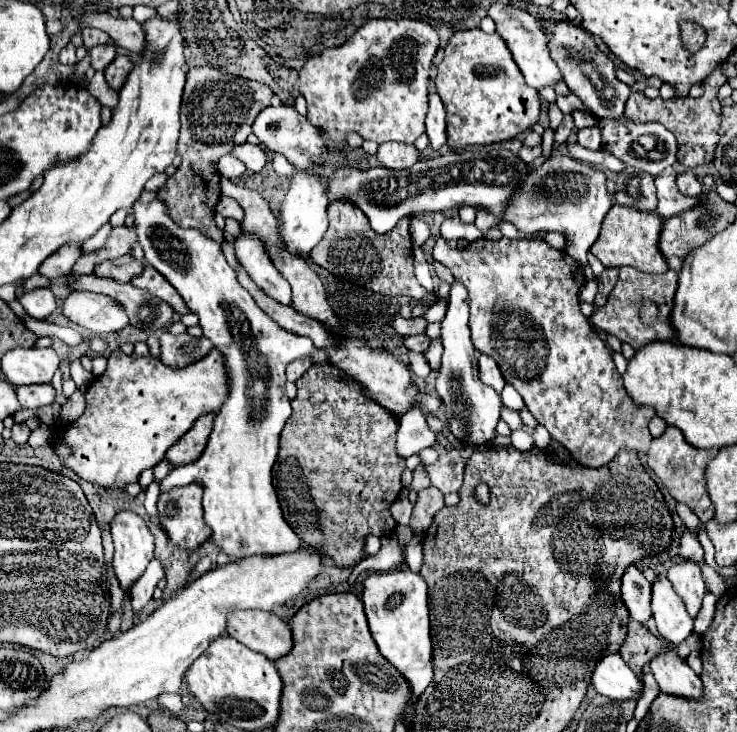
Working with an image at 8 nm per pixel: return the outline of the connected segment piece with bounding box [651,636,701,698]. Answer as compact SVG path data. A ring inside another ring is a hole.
M657 636L657 638L661 642L661 650L651 660L651 672L653 672L661 692L685 696L685 698L699 698L699 694L701 694L699 676L677 654L677 644L671 644L661 636Z

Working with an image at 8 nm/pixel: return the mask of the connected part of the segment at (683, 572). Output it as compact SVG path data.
M693 560L677 562L667 570L667 576L671 578L675 592L683 598L689 614L695 618L695 614L699 612L703 594L707 592L699 564Z

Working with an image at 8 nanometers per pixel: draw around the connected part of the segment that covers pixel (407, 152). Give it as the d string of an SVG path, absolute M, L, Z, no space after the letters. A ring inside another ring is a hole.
M383 142L379 144L379 152L377 152L377 160L389 170L411 168L419 158L421 154L415 146L407 146L401 142Z

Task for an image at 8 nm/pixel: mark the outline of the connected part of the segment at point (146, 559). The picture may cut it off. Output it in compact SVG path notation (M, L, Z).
M119 512L111 522L111 536L115 544L115 574L123 592L129 592L153 560L153 534L137 514Z

